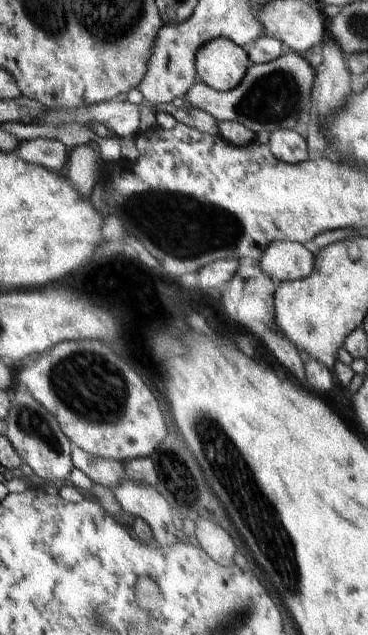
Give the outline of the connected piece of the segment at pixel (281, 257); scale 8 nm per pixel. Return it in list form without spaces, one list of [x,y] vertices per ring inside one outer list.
[[[275,241],[263,251],[258,266],[273,281],[300,280],[314,271],[314,255],[302,243]]]

